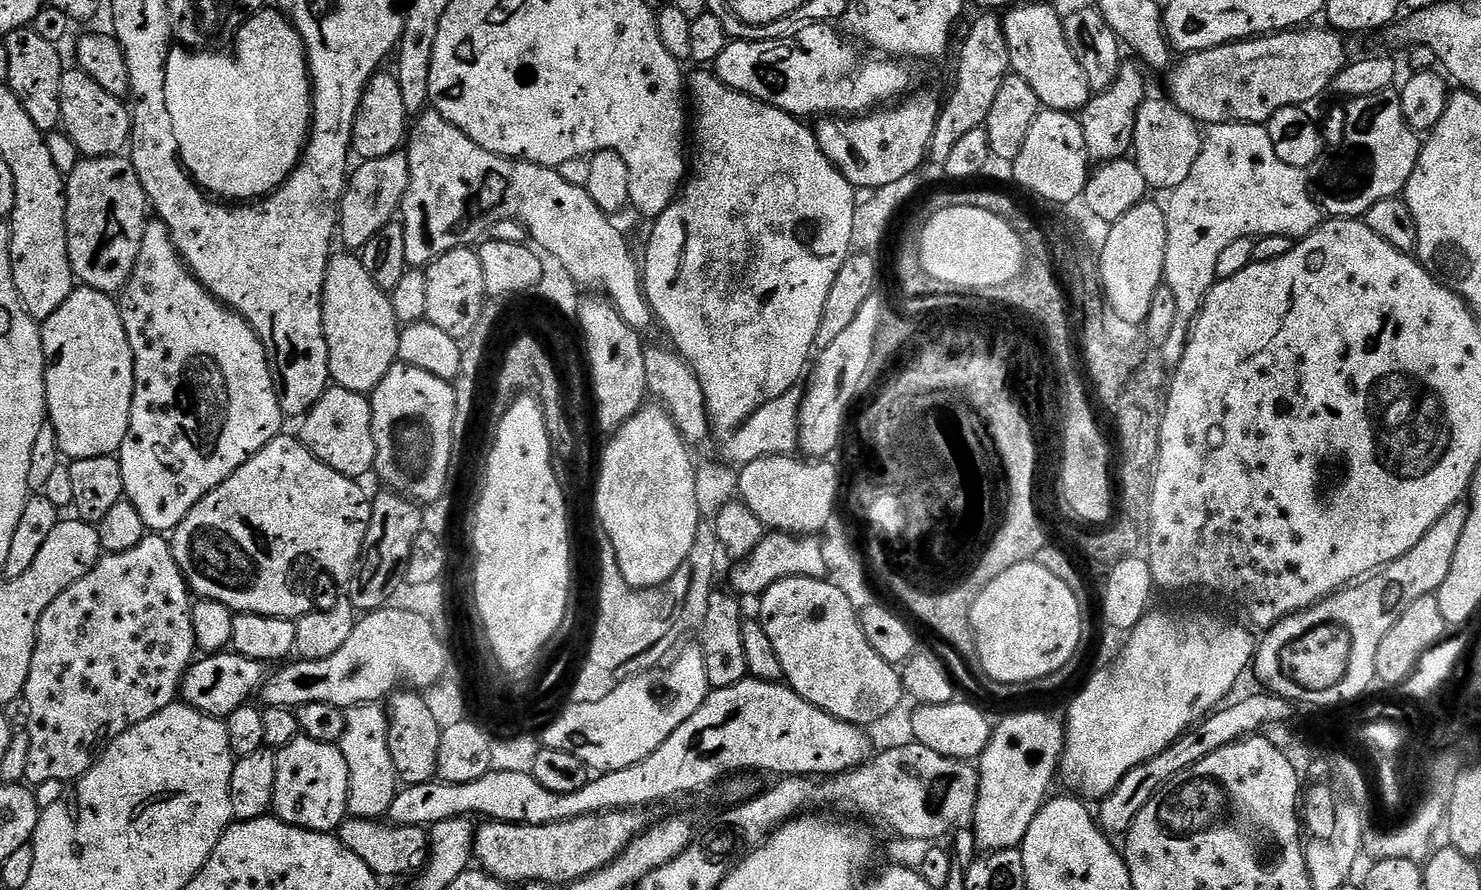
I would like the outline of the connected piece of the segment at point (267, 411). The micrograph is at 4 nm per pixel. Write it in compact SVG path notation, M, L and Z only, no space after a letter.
M159 218L149 219L146 230L142 234L142 250L138 250L138 262L134 262L134 270L128 279L128 285L119 293L118 303L122 314L122 326L126 326L126 338L130 338L130 350L134 350L134 398L130 410L130 426L126 430L126 438L122 442L118 459L122 466L122 482L125 497L138 510L145 529L152 534L171 534L175 528L234 470L238 470L258 450L262 450L275 436L281 435L280 428L286 423L284 411L280 409L280 393L278 385L272 380L272 368L268 365L268 352L256 337L256 331L243 320L239 314L226 307L221 300L211 296L203 288L200 281L192 275L184 259L178 254L174 242L170 238L167 226Z

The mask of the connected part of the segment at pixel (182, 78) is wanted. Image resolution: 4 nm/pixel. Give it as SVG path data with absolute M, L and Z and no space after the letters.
M275 8L256 11L238 47L232 60L187 56L183 46L173 47L166 62L166 110L170 110L180 162L201 189L228 202L255 202L282 187L304 155L312 127L312 84L304 84L298 30L283 12Z

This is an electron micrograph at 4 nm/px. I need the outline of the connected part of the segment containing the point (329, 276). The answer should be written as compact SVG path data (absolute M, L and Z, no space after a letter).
M333 255L328 261L322 314L328 343L328 374L331 383L351 392L371 394L398 362L398 338L401 325L394 318L389 293L374 286L359 255Z

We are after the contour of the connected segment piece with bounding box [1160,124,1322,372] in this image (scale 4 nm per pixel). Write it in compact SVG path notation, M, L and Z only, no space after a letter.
M1214 124L1207 129L1200 146L1198 162L1194 162L1194 170L1190 170L1190 178L1186 178L1182 186L1172 189L1167 197L1168 237L1164 274L1168 278L1180 277L1171 285L1174 298L1177 299L1176 317L1168 340L1160 350L1160 364L1165 371L1174 372L1181 364L1188 336L1199 315L1197 302L1207 297L1213 285L1213 281L1204 276L1213 275L1218 266L1218 254L1222 254L1230 242L1243 236L1259 238L1274 234L1303 238L1320 227L1322 209L1310 191L1310 184L1308 188L1308 175L1305 169L1286 166L1286 162L1274 154L1274 142L1270 142L1264 124Z

